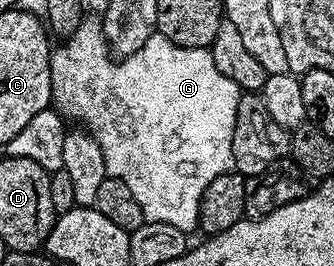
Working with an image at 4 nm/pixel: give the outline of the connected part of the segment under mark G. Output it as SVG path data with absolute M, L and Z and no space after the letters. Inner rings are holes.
M80 24L74 30L75 36L77 35L80 39L72 38L69 40L68 46L60 46L57 50L55 47L51 51L49 57L50 76L52 78L51 105L65 119L71 120L73 118L76 122L85 122L88 125L85 126L87 133L91 134L92 139L96 141L102 152L105 175L122 180L134 192L134 197L138 200L138 205L144 213L144 221L174 224L174 228L185 232L192 232L192 229L195 231L200 215L200 200L210 184L210 180L229 173L233 169L232 141L234 140L234 120L238 112L238 100L242 93L240 86L234 84L234 80L226 80L226 76L222 76L222 72L218 72L218 64L214 64L211 49L187 50L181 46L175 46L164 34L153 32L142 48L138 48L133 54L121 57L118 60L121 62L112 62L111 56L108 55L108 48L110 52L109 43L104 43L96 34L88 34L85 26Z

